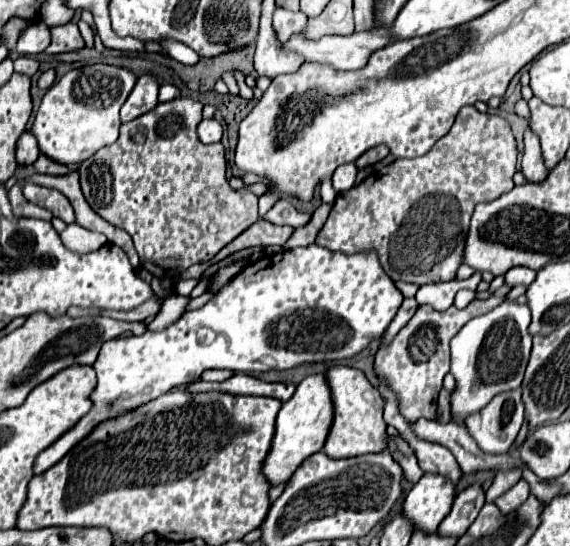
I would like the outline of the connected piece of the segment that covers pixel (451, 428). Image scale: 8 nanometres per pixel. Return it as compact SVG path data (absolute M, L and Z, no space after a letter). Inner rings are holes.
M417 421L417 425L411 425L417 437L433 443L445 445L461 465L463 473L473 473L479 469L513 469L521 465L519 459L513 459L511 455L489 455L483 453L473 437L469 437L467 429L457 423L439 423L439 421Z

